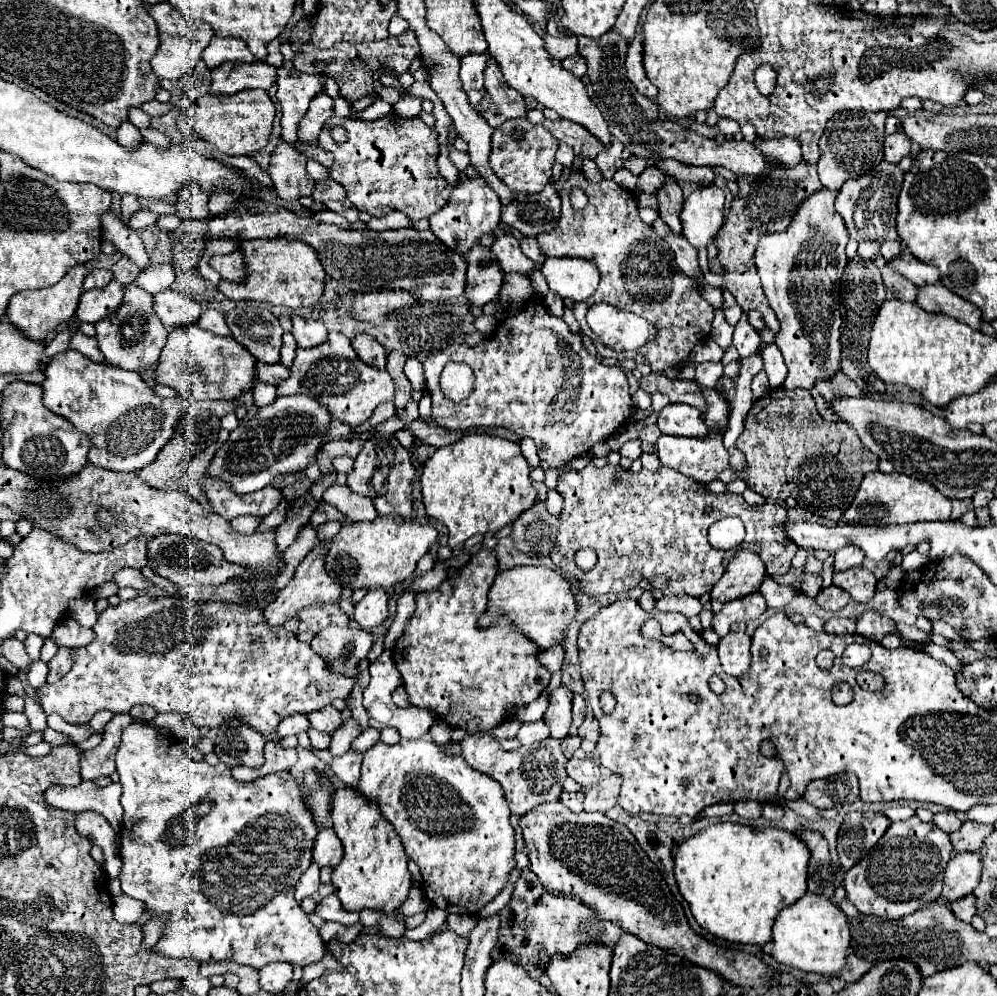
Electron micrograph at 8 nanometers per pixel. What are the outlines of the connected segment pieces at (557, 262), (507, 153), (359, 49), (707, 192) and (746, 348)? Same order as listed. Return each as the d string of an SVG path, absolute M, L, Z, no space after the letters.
M545 258L541 272L551 292L575 302L587 300L599 284L597 266L581 258Z
M513 118L501 124L493 132L493 150L491 150L491 168L493 172L513 190L513 192L539 192L551 180L551 166L555 162L557 142L541 126L533 124L527 118Z
M411 28L399 36L389 36L385 40L369 42L369 44L340 42L328 50L321 50L313 42L305 42L305 44L299 44L299 48L301 48L301 52L293 58L293 66L299 72L327 72L327 74L331 74L341 88L341 96L347 100L359 100L359 98L367 98L367 96L379 100L381 96L375 92L373 74L381 69L383 64L387 64L389 69L394 69L394 72L402 74L408 71L413 60L419 58L419 50L421 50L417 36Z
M719 186L697 188L681 208L683 236L691 246L707 246L723 226L723 202L725 192Z
M741 318L735 326L735 334L733 334L733 344L739 350L741 358L749 358L751 354L757 354L763 346L763 340L759 336L757 330L753 330L747 324L747 318Z

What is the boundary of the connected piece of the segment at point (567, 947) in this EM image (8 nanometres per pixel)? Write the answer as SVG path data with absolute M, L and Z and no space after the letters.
M529 868L521 870L511 900L499 912L499 918L501 918L499 940L497 946L493 948L491 958L511 960L513 956L513 962L519 962L519 966L523 966L533 980L537 980L545 972L545 964L553 954L569 954L579 944L589 944L589 942L615 946L615 942L623 934L619 926L615 926L611 920L601 920L595 914L595 910L591 910L577 898L549 894Z

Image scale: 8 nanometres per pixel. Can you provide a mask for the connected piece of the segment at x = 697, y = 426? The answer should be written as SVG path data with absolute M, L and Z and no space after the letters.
M667 404L661 408L657 426L663 434L671 436L703 436L707 434L699 410L689 404Z

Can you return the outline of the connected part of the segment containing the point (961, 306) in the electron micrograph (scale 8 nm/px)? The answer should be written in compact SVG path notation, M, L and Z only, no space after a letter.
M941 282L919 288L915 304L927 312L947 314L975 330L981 326L981 310L975 304L959 298L955 292L947 290L947 286L943 286Z

